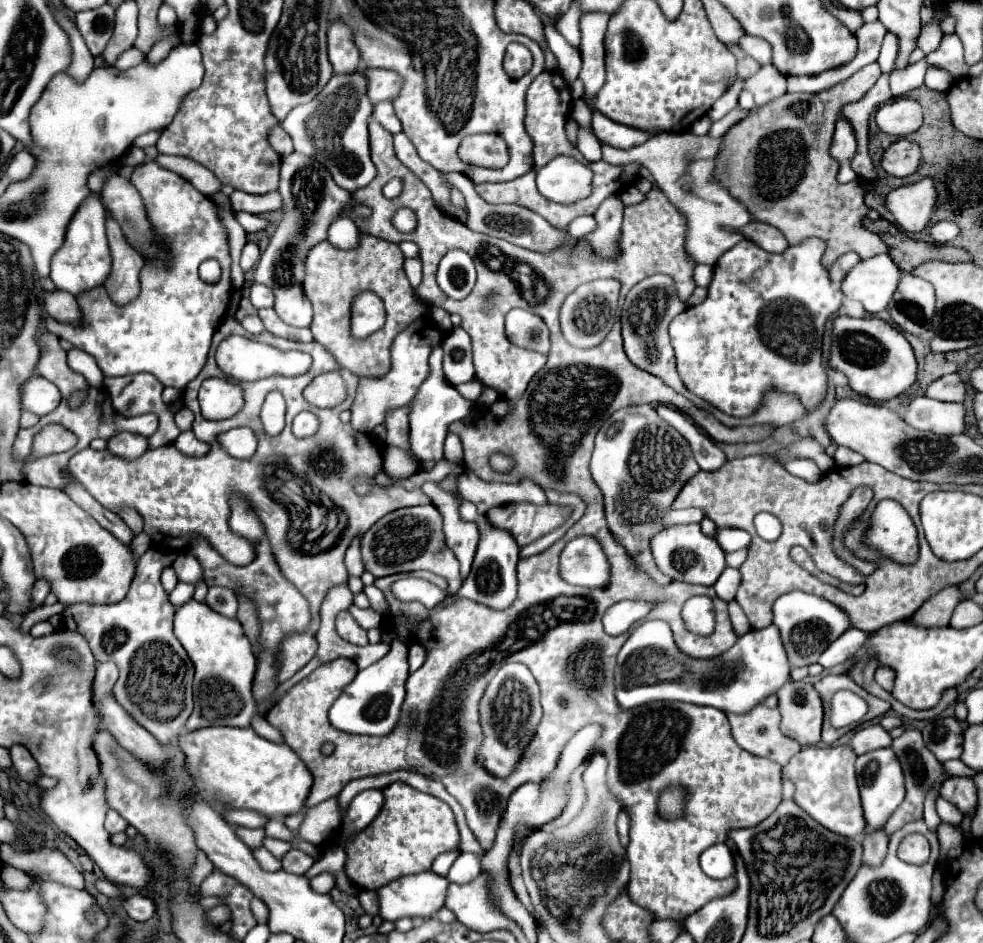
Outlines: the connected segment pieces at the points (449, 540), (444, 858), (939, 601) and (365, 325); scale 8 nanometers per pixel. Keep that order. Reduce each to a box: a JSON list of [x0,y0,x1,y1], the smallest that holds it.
[[422,483,479,580],[432,853,458,877],[912,585,964,627],[352,291,384,339]]

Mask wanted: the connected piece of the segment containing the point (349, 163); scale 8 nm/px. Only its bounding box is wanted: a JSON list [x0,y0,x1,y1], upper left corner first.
[282,71,376,193]

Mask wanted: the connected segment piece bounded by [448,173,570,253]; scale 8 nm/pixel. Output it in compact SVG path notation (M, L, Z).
M450 173L448 179L452 179L452 187L460 189L462 195L466 197L466 203L468 203L468 227L476 233L486 233L486 235L492 235L492 237L500 237L508 243L514 243L518 247L524 247L524 249L532 249L532 251L538 251L538 253L552 253L556 247L564 245L564 241L570 239L570 235L566 235L564 231L558 231L554 229L550 223L546 223L540 215L536 215L534 211L528 211L526 207L520 207L520 205L490 205L486 203L474 189L474 183L470 179L466 179L464 175L460 173Z

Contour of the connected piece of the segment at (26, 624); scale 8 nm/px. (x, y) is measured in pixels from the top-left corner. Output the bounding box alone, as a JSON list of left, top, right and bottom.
[22,603,66,631]

